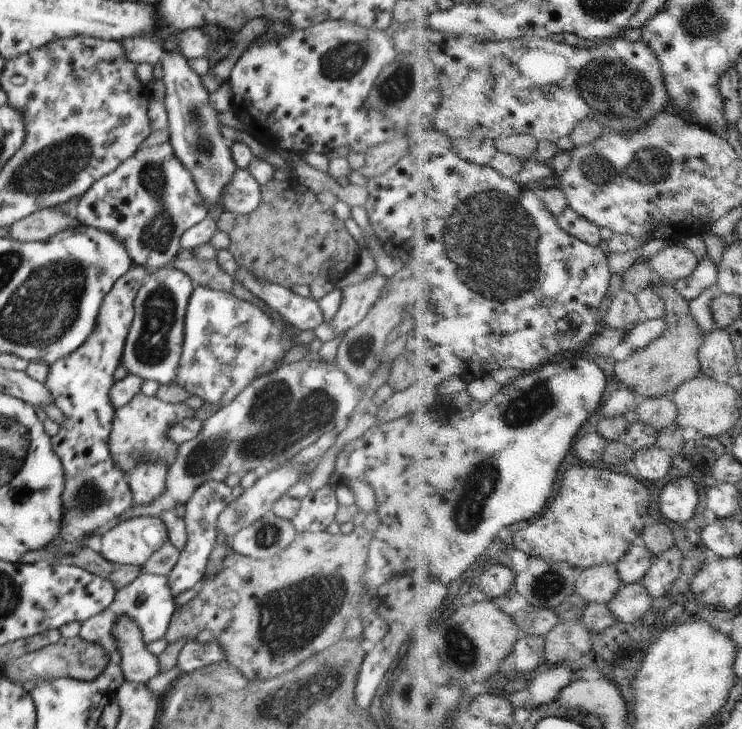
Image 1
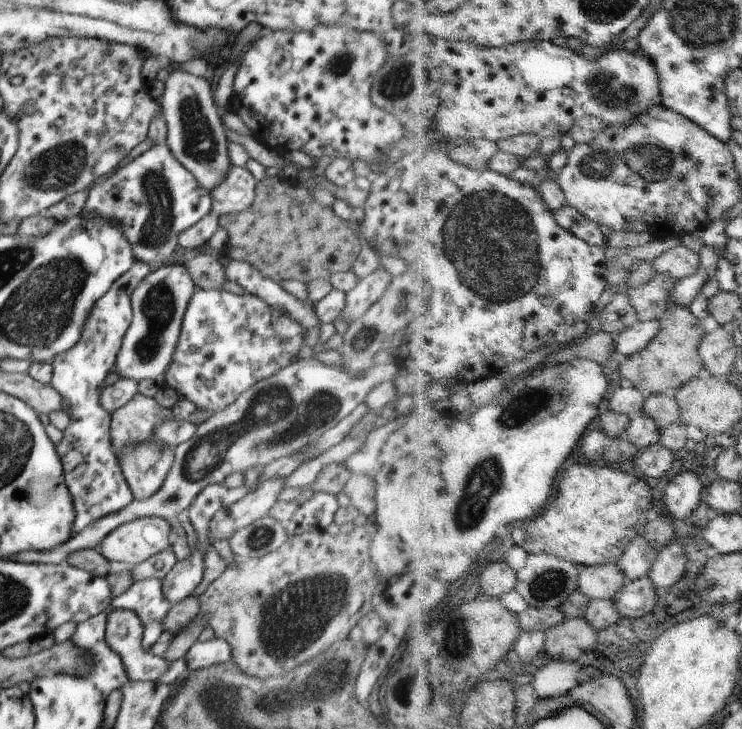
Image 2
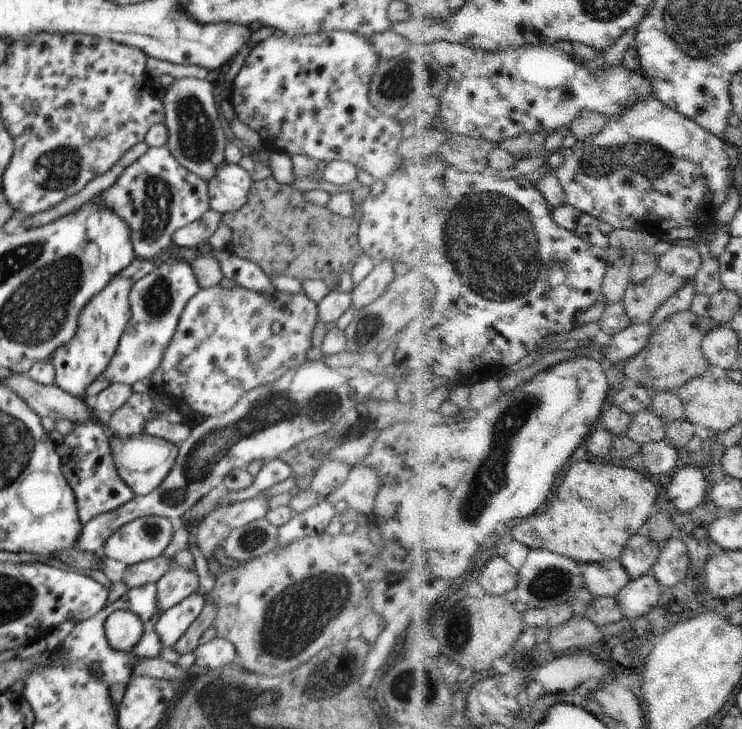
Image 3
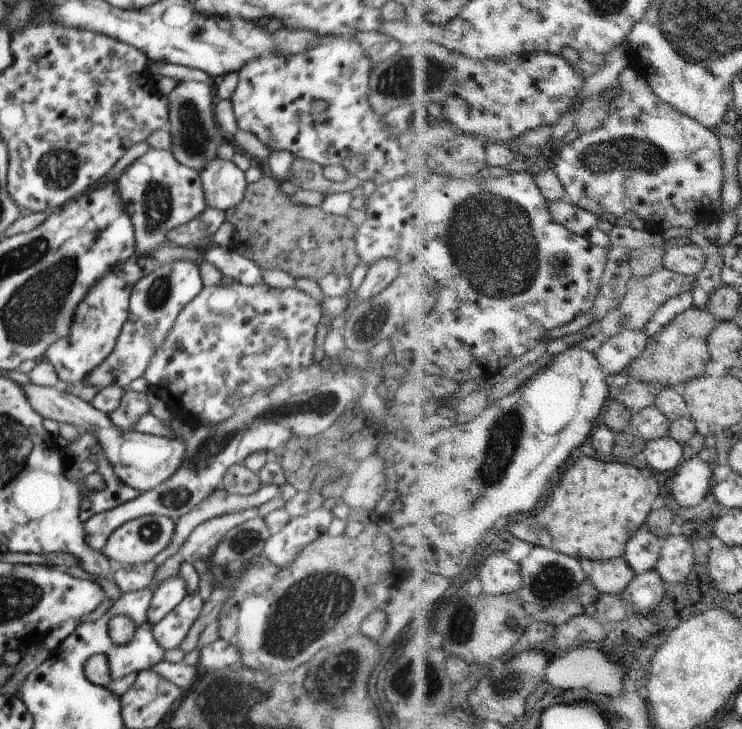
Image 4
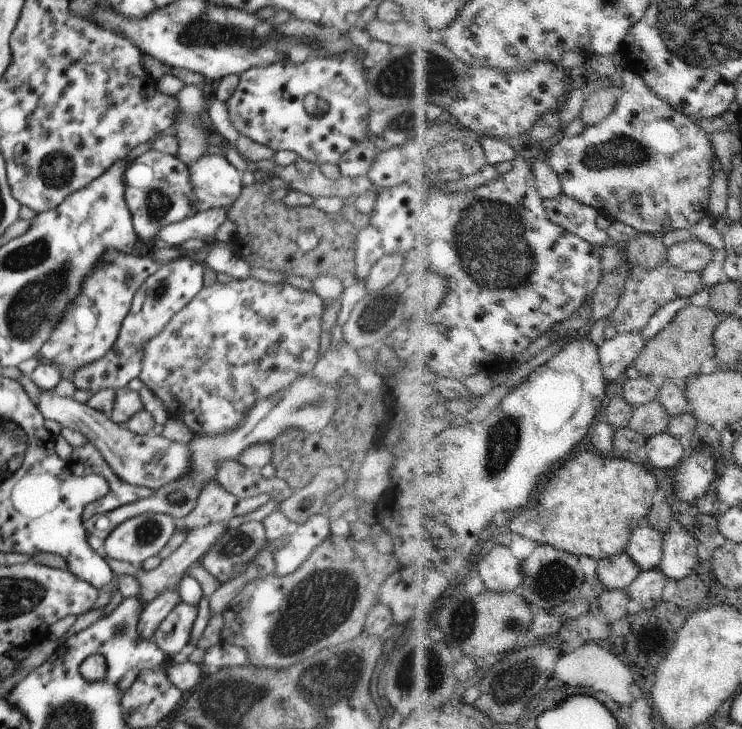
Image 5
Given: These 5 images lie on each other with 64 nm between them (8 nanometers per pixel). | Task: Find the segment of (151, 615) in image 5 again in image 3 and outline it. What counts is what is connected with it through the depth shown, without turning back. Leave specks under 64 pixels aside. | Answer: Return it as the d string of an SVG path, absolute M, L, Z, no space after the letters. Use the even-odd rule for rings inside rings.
M173 564L156 586L157 607L159 612L163 613L192 593L199 592L198 573Z

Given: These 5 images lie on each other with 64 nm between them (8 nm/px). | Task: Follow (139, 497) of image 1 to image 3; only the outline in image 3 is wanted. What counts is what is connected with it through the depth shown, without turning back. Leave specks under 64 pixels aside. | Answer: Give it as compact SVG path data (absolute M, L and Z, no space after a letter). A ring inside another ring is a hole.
M98 412L96 416L100 418L101 425L108 432L111 455L121 479L134 491L135 495L144 496L151 493L172 470L180 446L144 432L129 438L119 438L110 432L107 417L100 416Z

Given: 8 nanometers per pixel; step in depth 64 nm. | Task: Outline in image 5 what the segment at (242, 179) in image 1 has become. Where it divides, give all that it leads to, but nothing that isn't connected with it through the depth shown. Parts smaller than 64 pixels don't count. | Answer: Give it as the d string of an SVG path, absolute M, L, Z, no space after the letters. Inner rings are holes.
M204 153L199 159L190 163L189 177L192 187L191 192L191 208L193 211L190 216L196 213L210 210L211 208L229 208L234 201L240 197L242 192L242 176L241 173L225 156L218 154Z

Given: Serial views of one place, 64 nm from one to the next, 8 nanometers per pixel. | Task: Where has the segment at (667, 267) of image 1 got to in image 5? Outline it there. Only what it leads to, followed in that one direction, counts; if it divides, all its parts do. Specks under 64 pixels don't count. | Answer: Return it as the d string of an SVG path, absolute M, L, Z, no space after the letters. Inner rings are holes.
M704 239L679 242L669 250L669 264L688 272L704 272L716 257L717 248Z

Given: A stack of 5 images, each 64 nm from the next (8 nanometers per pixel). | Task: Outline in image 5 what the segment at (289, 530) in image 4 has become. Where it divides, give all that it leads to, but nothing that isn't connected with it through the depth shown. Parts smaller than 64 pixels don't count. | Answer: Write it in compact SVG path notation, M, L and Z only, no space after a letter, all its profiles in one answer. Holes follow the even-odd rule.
M314 515L304 524L289 525L290 543L278 552L277 577L292 574L313 553L313 550L330 535L327 515Z

